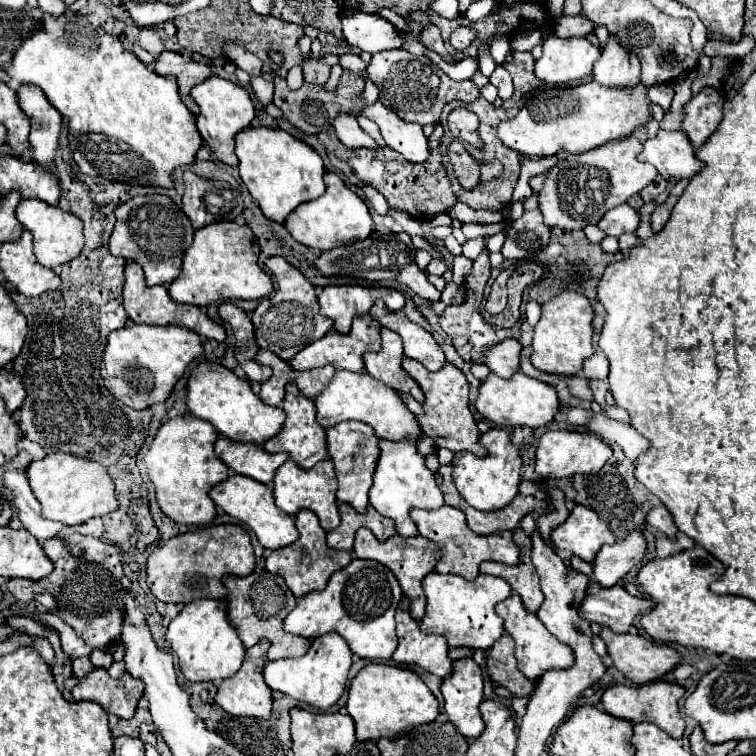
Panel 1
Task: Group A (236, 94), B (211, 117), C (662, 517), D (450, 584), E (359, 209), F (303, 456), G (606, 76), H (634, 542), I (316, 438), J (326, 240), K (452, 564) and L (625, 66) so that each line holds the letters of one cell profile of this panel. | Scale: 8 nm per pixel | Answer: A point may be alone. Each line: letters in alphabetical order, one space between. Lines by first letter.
A B
C
D
E J
F I
G L
H
K

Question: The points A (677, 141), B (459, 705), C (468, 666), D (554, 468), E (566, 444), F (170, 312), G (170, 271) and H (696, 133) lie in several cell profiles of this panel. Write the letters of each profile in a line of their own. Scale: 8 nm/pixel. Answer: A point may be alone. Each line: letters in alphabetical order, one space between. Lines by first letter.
A
B C
D E
F
G
H

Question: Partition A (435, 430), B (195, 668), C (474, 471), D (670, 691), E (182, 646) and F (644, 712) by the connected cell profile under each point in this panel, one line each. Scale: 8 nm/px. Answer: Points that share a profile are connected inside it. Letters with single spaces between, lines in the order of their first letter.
A
B E
C
D F

